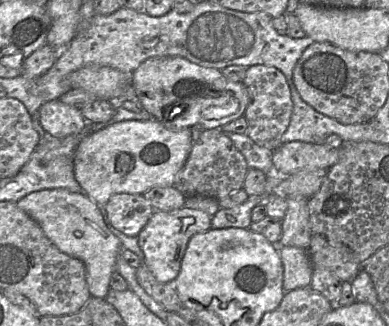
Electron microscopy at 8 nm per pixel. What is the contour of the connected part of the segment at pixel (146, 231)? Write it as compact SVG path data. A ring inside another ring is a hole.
M181 207L177 210L155 210L147 224L137 235L138 244L143 253L144 264L160 283L170 283L177 277L181 261L189 239L197 233L211 228L211 216L199 209Z

